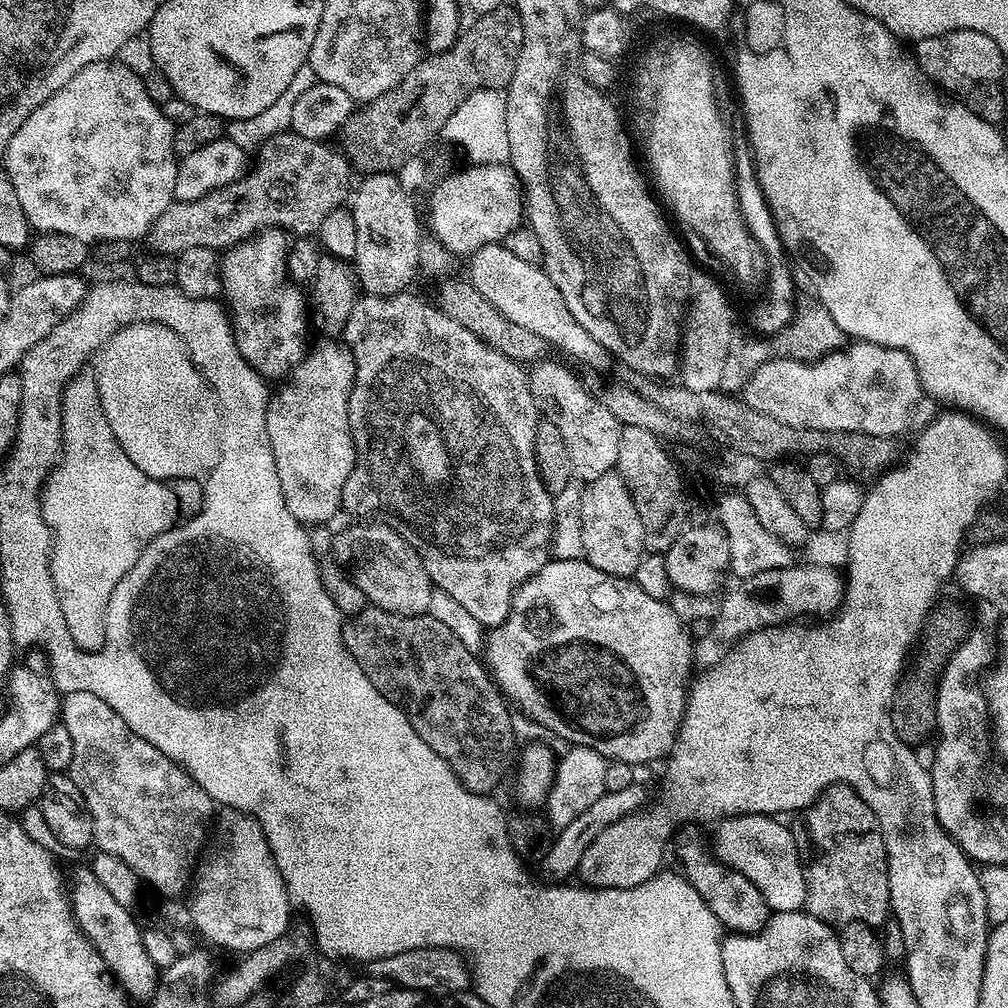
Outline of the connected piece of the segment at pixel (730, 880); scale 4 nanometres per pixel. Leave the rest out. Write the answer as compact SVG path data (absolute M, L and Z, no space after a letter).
M684 828L677 834L676 860L680 863L680 875L687 878L690 886L698 890L698 894L702 894L702 902L706 902L708 909L719 918L725 929L736 934L747 934L763 925L770 909L762 894L758 894L758 886L754 886L754 882L750 882L750 878L738 870L714 858L709 841L708 844L704 841L704 836L698 829Z

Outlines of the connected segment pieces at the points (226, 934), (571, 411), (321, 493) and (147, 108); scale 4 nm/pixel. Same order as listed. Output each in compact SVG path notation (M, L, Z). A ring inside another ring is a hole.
M221 807L214 820L210 839L199 857L194 869L194 887L192 905L186 912L192 915L192 924L212 944L220 948L251 949L255 945L274 942L289 931L288 908L290 901L288 892L284 889L284 880L273 862L272 851L268 849L259 824L236 808Z
M551 360L541 361L529 373L535 402L539 413L562 433L569 452L573 477L581 483L600 478L615 469L618 458L618 439L621 425L584 388L583 381L566 367Z
M334 340L321 341L316 350L305 353L303 359L291 368L286 379L269 395L266 405L266 432L270 438L271 452L274 454L275 472L285 506L297 521L311 526L314 522L324 522L336 512L339 513L342 486L349 477L356 462L356 449L352 436L348 433L349 390L356 376L352 353L345 345Z
M119 59L90 62L90 66L78 70L62 90L50 94L14 130L2 152L3 167L14 182L29 229L40 234L70 234L70 238L82 238L89 246L114 239L136 242L139 236L147 237L158 214L174 203L178 157L172 145L173 127L161 105L146 94L141 76L126 70Z

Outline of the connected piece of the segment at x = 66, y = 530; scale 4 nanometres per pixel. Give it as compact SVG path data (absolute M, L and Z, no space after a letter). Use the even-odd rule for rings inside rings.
M81 370L73 375L72 381L64 388L64 394L60 397L60 413L64 419L62 429L62 455L55 468L52 469L40 497L40 513L44 515L44 527L48 529L51 536L50 547L52 549L52 586L56 590L56 599L60 609L60 615L64 618L64 625L68 627L68 632L72 636L72 641L84 649L86 652L94 652L104 645L104 611L108 605L108 599L117 591L120 579L127 577L129 573L136 567L136 559L141 550L147 546L151 540L157 536L164 535L169 528L177 523L176 520L176 496L171 492L169 485L162 480L155 480L146 474L142 474L142 470L138 470L138 466L134 466L134 462L130 462L130 458L126 458L126 454L122 450L122 446L118 446L118 442L114 438L114 434L110 430L110 422L106 422L106 414L102 410L102 402L98 394L98 382L96 381L96 373L92 370Z

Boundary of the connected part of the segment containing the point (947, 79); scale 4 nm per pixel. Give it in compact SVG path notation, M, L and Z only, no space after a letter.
M954 30L938 32L930 38L915 41L914 59L916 65L926 74L926 78L938 89L948 94L966 94L979 84L999 81L1006 56L996 45L994 38L978 34L978 30Z

